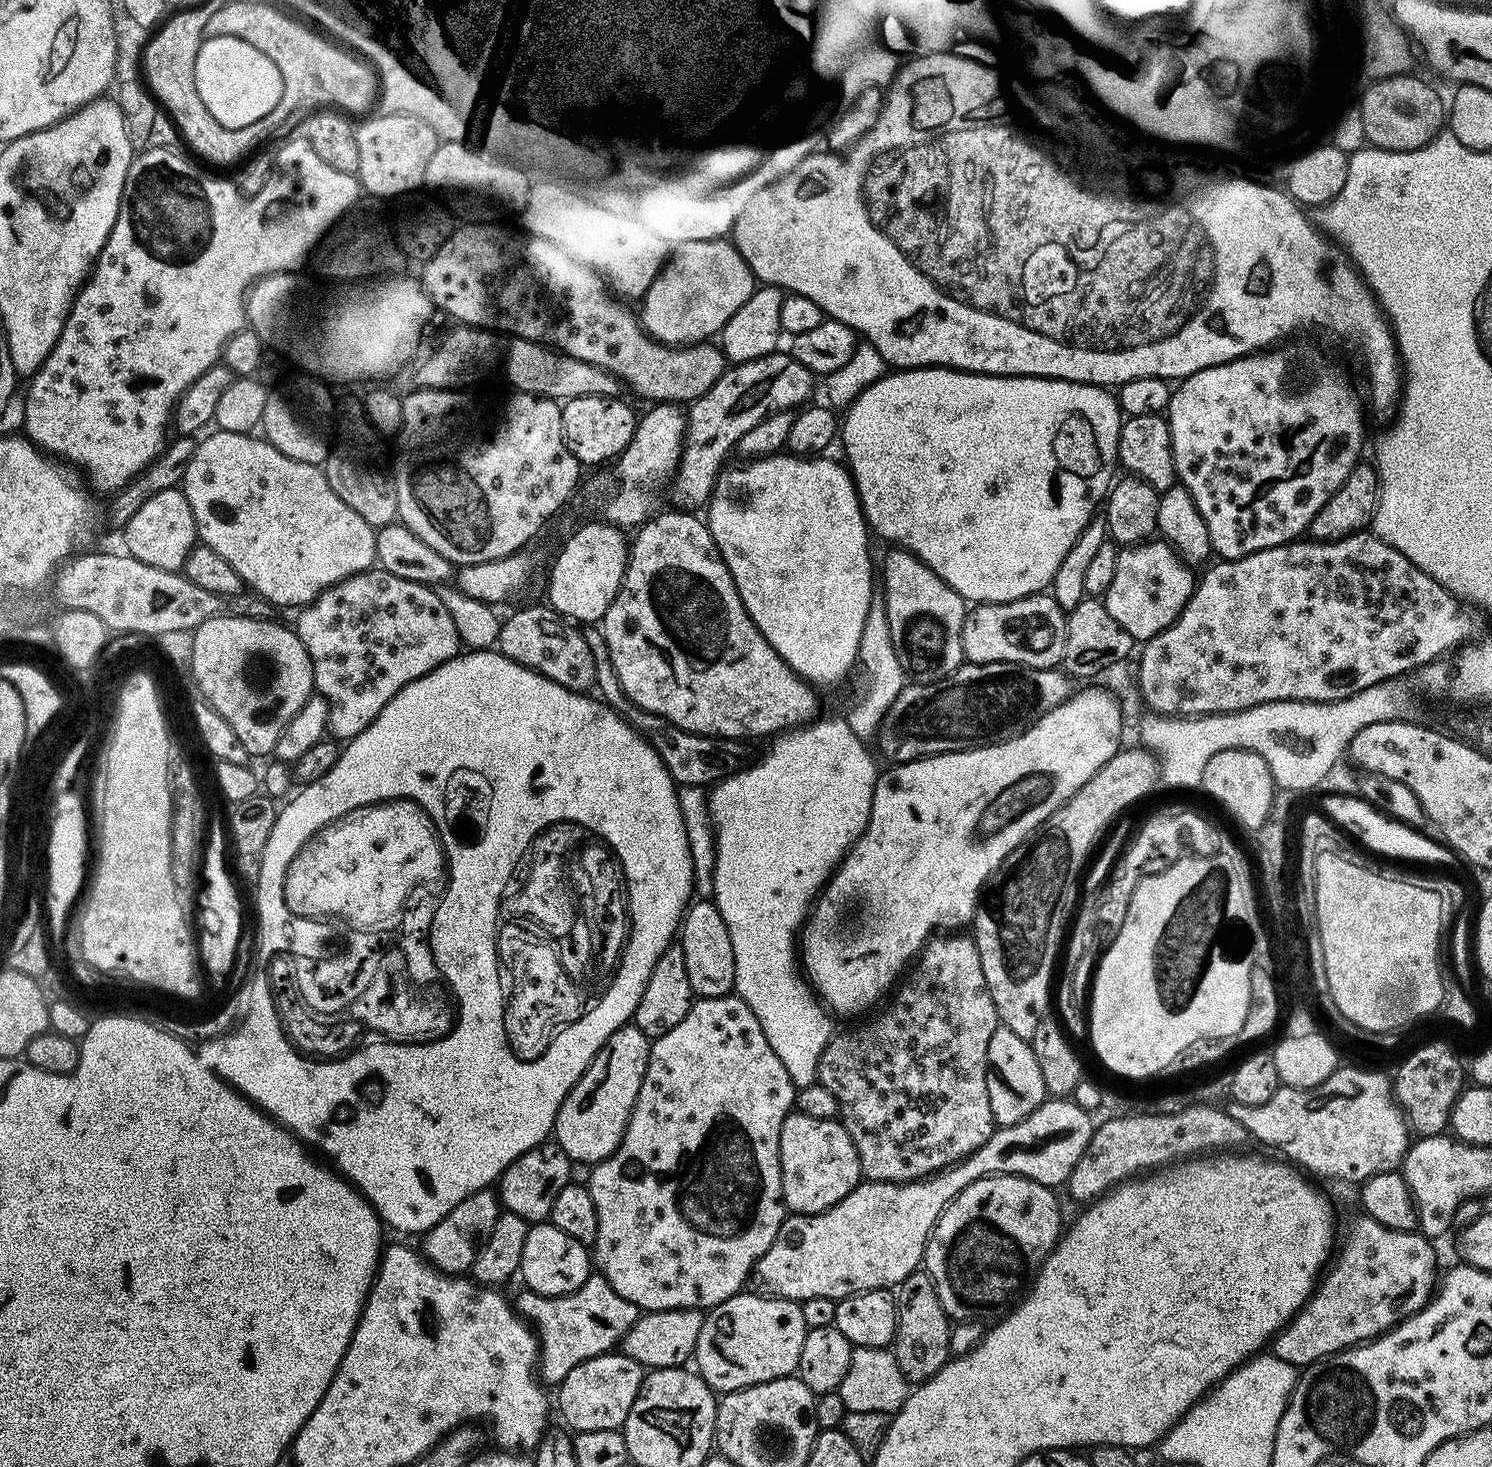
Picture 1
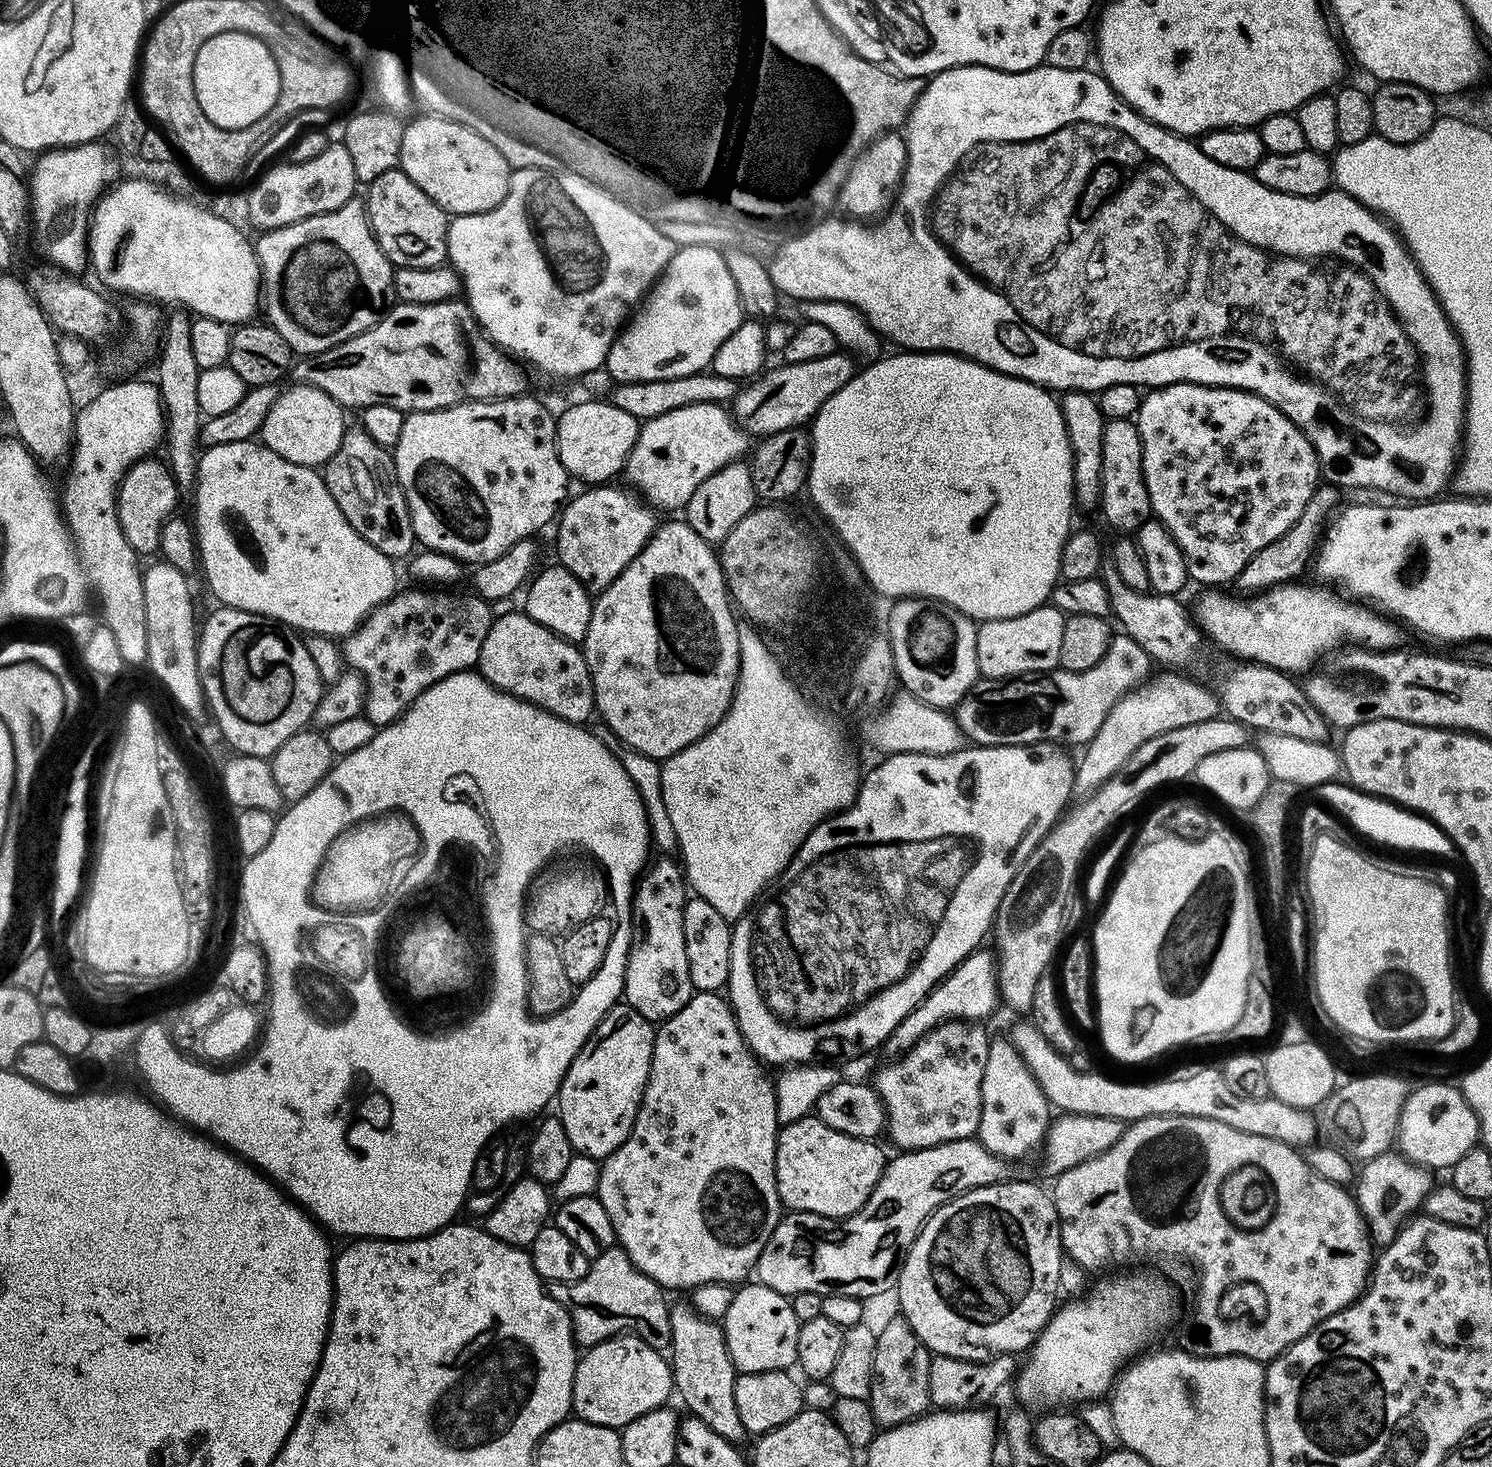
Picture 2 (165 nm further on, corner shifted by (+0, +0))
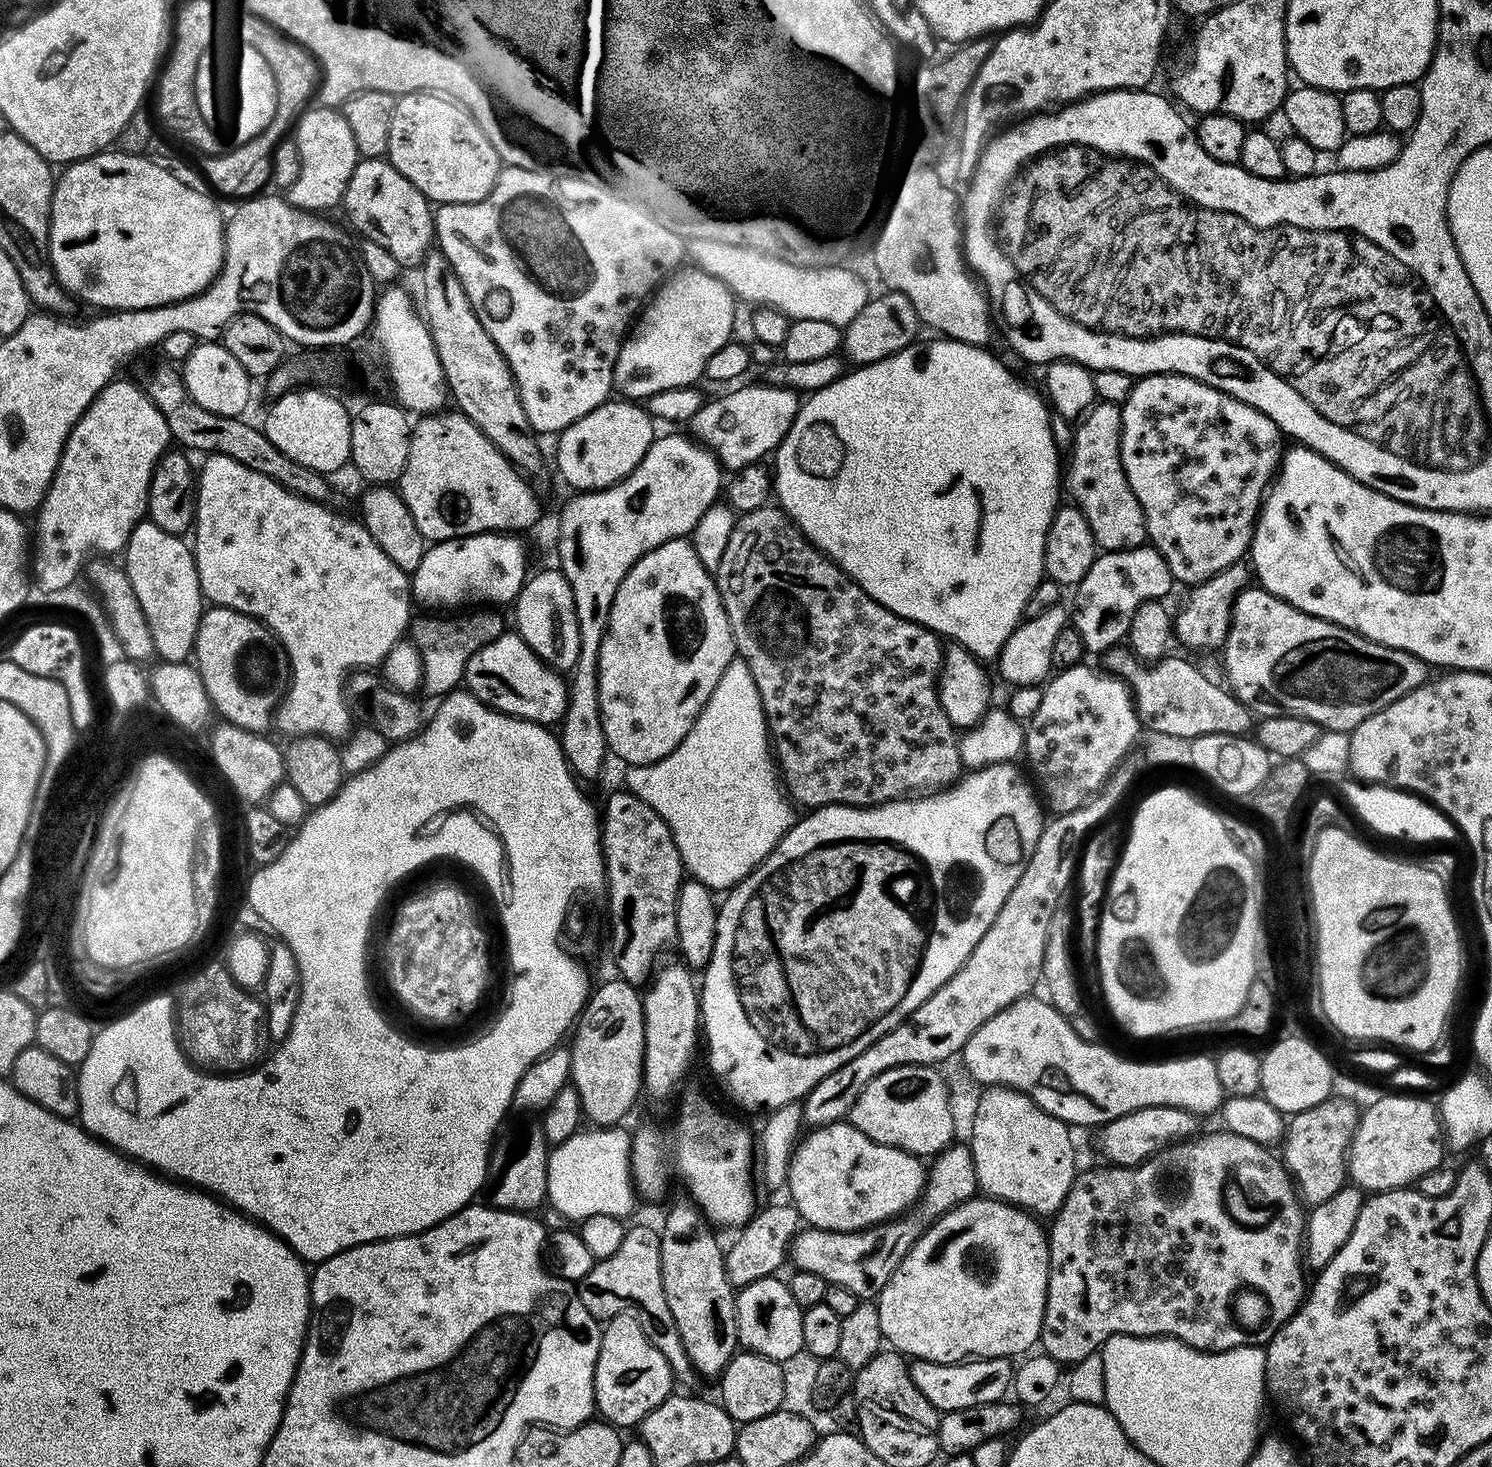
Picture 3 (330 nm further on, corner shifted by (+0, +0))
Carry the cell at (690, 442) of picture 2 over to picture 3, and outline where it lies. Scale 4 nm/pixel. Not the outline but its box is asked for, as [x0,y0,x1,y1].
[690,382,802,470]

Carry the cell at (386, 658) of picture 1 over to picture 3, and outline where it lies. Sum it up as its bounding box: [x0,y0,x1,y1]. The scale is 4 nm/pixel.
[410,610,506,698]

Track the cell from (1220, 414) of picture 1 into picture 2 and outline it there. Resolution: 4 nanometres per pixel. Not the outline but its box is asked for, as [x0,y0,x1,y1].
[1134,384,1322,586]

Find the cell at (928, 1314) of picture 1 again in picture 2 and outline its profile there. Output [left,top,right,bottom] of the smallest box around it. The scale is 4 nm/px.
[870,1315,933,1426]

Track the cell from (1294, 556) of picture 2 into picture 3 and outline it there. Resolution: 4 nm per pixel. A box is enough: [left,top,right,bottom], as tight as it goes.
[1174,562,1249,652]

